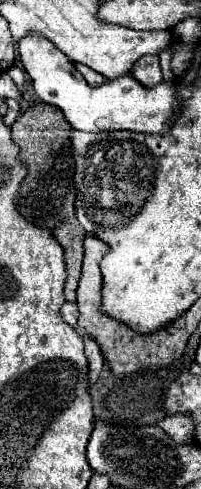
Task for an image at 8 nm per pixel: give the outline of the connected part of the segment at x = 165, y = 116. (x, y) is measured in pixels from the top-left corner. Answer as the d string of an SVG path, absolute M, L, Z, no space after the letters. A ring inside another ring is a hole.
M25 35L17 43L23 69L33 79L35 93L41 101L55 105L63 111L65 119L73 129L79 131L137 131L137 133L153 133L165 135L175 123L175 97L177 87L173 81L157 83L155 87L143 87L131 75L117 77L113 81L105 81L101 87L89 87L75 65L61 55L61 51L43 35ZM153 89L157 89L157 109L153 109Z

